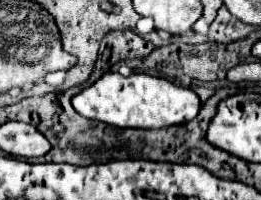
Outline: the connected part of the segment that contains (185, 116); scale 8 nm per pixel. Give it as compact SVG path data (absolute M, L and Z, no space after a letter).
M105 73L97 83L75 95L71 103L75 111L87 119L103 121L115 127L137 129L161 129L169 125L183 125L197 117L201 109L201 101L193 89L145 73L133 73L129 77L123 77L119 73Z

